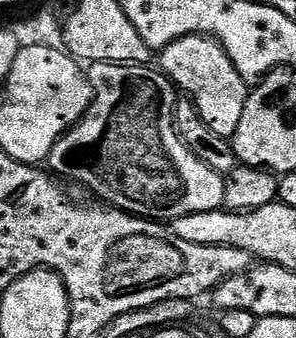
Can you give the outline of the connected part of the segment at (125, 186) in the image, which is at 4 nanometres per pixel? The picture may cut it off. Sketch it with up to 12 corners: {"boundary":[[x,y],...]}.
{"boundary":[[89,63],[94,99],[45,160],[107,207],[223,209],[146,64]]}

